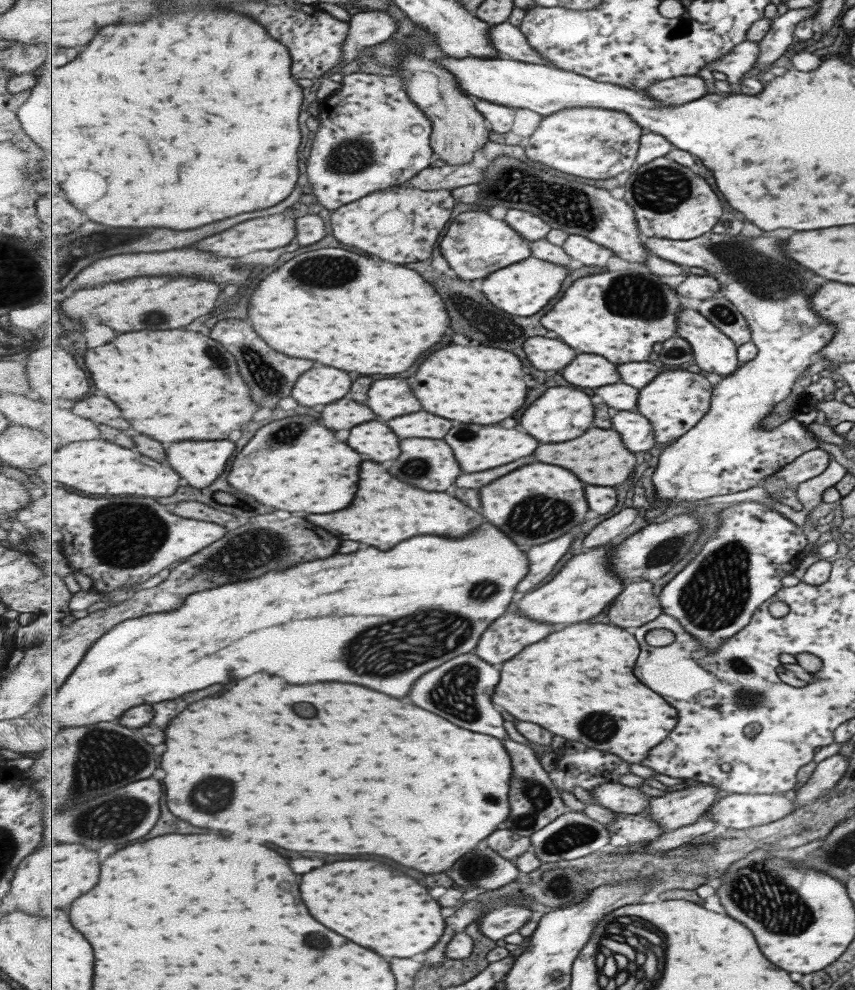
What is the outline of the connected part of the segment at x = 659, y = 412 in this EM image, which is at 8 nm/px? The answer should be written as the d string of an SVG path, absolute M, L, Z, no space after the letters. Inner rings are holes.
M663 368L659 376L639 392L639 412L651 420L657 442L675 442L697 426L712 408L715 386L701 373L680 368Z

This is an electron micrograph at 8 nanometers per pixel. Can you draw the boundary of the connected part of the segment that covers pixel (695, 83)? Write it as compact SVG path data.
M700 75L681 76L651 85L647 92L665 105L682 105L698 100L713 91Z

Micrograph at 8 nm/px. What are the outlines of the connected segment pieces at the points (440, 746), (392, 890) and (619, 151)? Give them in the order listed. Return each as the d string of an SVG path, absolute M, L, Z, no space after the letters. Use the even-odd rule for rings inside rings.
M253 674L253 678L245 678L245 682L237 682L225 692L205 698L201 702L191 704L179 718L175 718L167 728L167 746L169 750L163 754L163 770L167 772L165 788L167 788L167 804L171 812L193 826L209 828L209 830L223 830L223 776L233 786L233 800L235 800L235 812L245 816L241 818L253 818L255 826L259 826L259 838L263 842L277 844L287 850L295 852L323 852L323 854L377 854L391 858L393 862L401 862L409 868L421 870L425 874L439 874L453 864L457 864L465 854L479 848L479 842L489 838L495 830L503 827L505 821L512 817L512 806L509 802L511 792L511 780L513 780L513 761L509 750L503 746L499 738L487 736L487 734L475 734L471 730L465 730L447 718L441 718L439 714L433 714L429 710L423 710L415 704L405 704L403 700L391 698L387 694L381 694L377 690L359 686L359 684L345 684L345 682L319 682L311 686L293 686L271 674ZM207 778L209 788L213 790L207 794Z
M343 860L325 864L323 868L317 868L303 876L301 892L319 922L325 922L325 926L337 930L337 934L343 934L365 948L377 950L377 954L385 958L413 958L415 954L427 953L445 934L446 920L443 920L441 906L429 894L429 890L415 878L373 860Z
M593 107L563 109L543 117L536 133L528 138L528 145L524 147L524 150L529 160L540 162L555 170L561 170L567 175L589 180L607 180L607 178L613 177L622 179L625 172L634 169L637 165L641 137L643 137L641 129L640 124L626 112Z

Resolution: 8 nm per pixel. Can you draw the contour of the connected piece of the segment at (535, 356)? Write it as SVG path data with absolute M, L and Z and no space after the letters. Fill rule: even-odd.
M535 336L525 342L525 350L531 358L531 362L539 370L563 370L577 358L577 350L569 348L561 340L545 338L545 336Z

